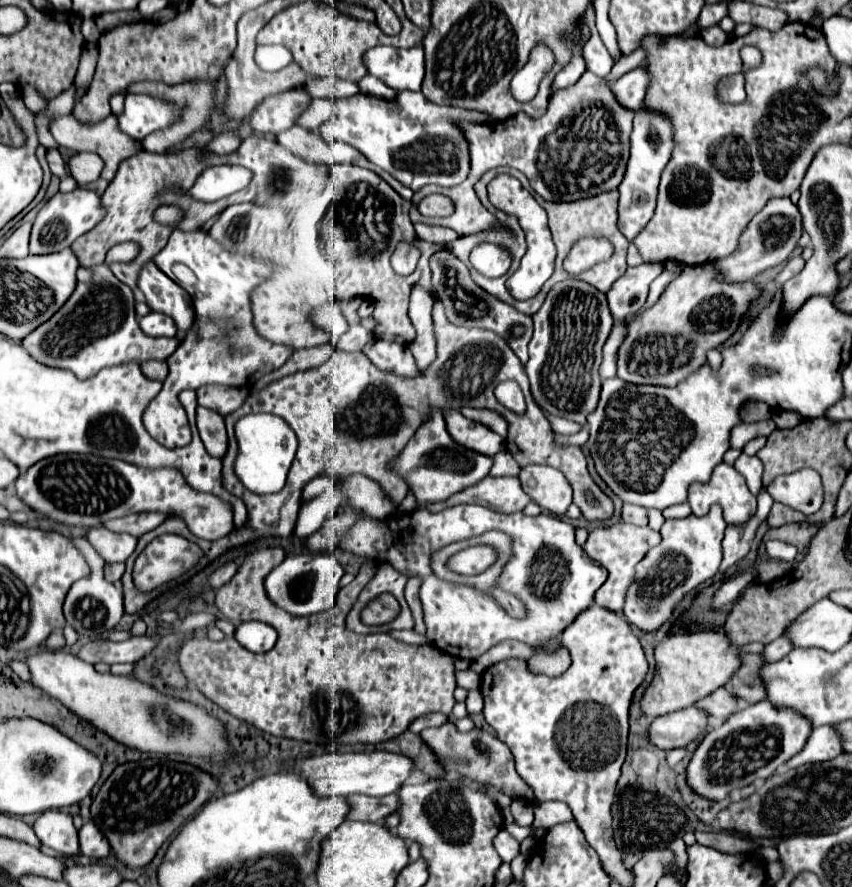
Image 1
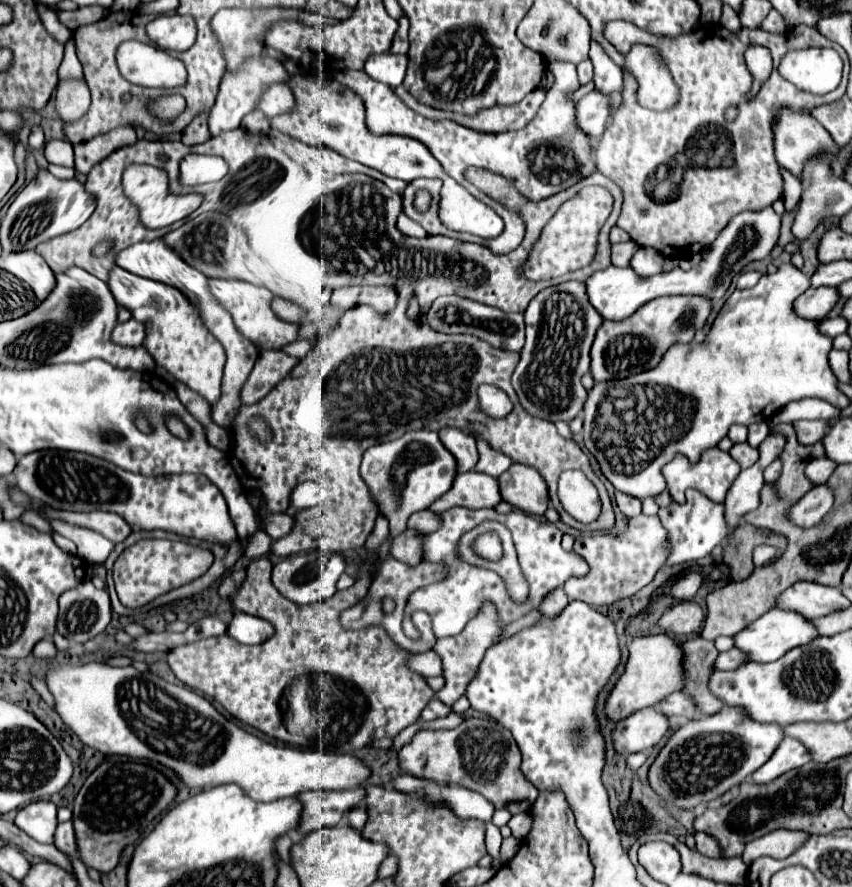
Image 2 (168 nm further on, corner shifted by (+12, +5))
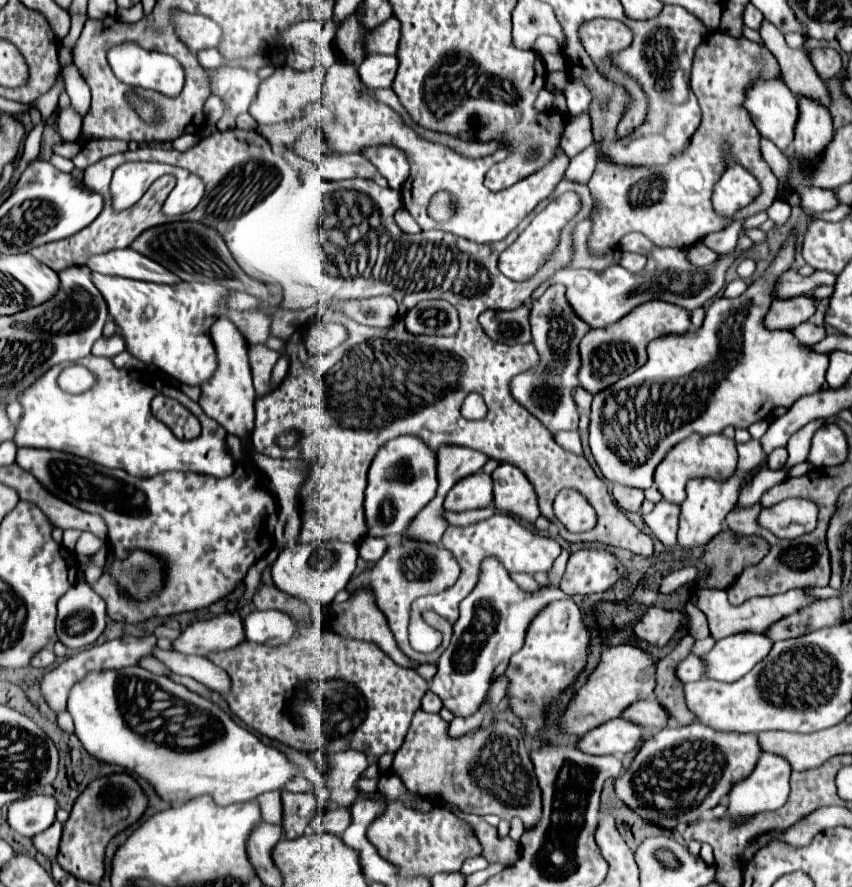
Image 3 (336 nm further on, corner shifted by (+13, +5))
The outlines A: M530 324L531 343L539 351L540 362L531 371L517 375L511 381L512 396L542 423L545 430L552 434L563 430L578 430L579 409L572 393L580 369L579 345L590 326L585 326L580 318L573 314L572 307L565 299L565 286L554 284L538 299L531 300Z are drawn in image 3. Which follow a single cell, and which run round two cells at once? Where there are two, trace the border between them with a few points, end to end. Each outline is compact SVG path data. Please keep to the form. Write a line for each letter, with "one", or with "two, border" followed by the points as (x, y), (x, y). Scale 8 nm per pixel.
A: one

